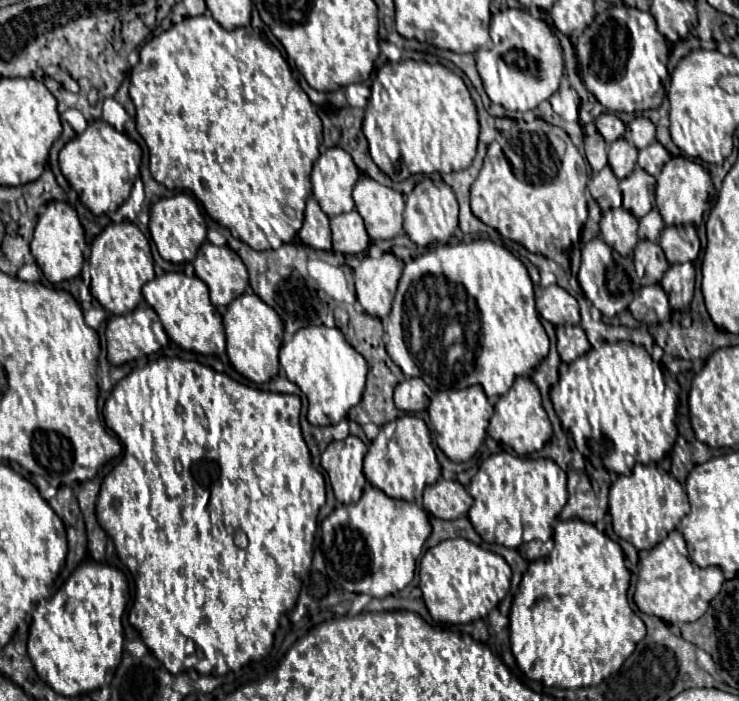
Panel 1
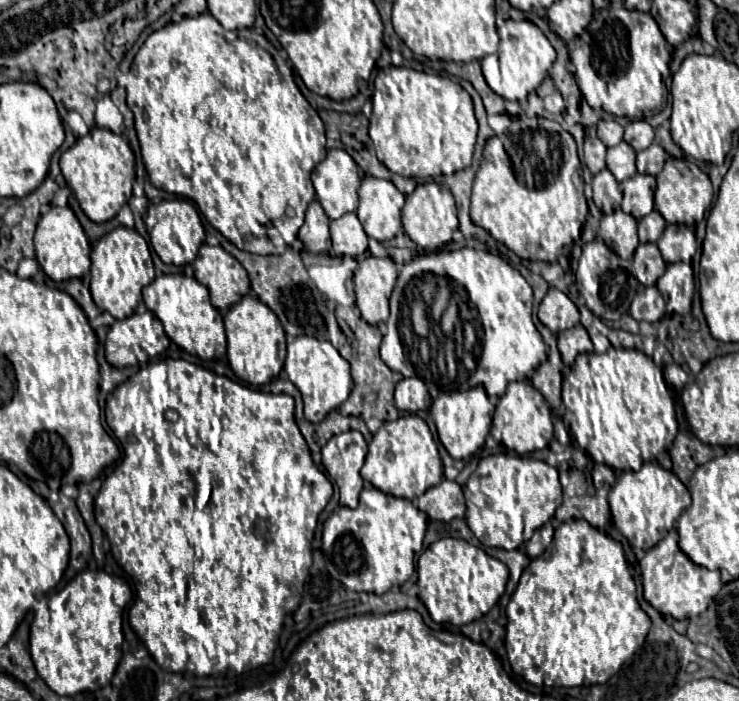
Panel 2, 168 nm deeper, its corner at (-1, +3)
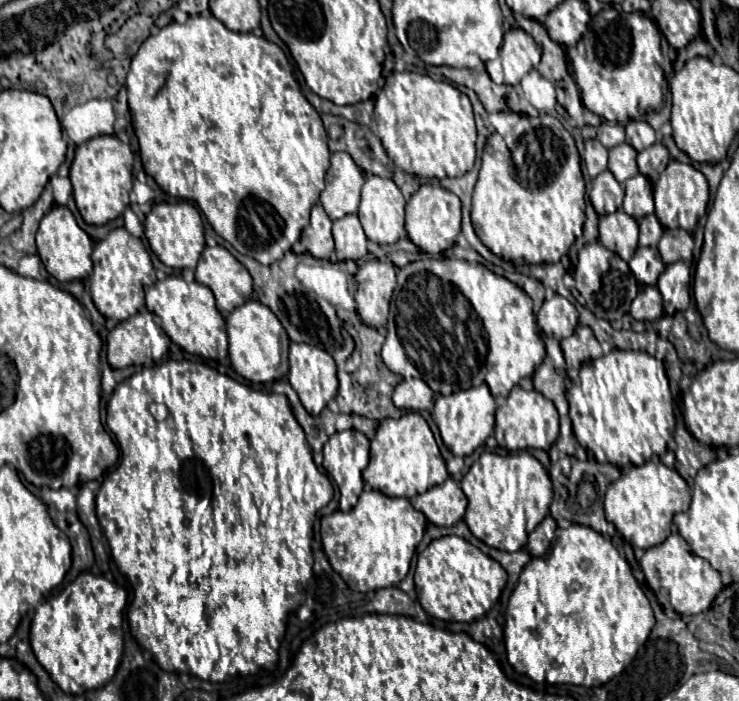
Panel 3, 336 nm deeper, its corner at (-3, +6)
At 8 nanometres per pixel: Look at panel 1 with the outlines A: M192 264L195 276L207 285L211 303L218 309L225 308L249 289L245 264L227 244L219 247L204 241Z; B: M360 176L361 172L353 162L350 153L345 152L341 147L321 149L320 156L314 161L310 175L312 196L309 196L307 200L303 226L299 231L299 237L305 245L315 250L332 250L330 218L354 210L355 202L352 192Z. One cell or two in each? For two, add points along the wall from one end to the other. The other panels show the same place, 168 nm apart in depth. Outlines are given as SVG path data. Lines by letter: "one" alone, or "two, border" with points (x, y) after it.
A: one
B: two, border (312, 195), (320, 208), (330, 217)

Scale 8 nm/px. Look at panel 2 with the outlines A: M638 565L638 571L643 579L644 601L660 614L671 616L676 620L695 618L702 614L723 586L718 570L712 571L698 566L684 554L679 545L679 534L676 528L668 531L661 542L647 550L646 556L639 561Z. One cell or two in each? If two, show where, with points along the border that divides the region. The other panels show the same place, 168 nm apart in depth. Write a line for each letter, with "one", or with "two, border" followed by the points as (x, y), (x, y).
A: one

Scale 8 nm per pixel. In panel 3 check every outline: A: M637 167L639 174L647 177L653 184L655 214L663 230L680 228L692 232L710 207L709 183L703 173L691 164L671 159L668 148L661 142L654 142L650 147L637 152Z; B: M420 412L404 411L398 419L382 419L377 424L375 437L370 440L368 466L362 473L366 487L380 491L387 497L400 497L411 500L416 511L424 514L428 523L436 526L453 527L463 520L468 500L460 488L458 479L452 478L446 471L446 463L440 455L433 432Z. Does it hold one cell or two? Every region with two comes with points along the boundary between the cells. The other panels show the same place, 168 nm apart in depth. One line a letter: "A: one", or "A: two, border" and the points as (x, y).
A: two, border (671, 159), (661, 171), (652, 183)
B: two, border (448, 475), (441, 483), (428, 488), (410, 499)

